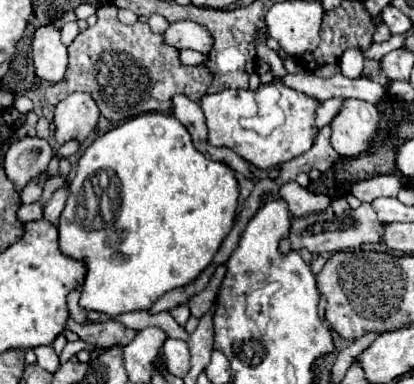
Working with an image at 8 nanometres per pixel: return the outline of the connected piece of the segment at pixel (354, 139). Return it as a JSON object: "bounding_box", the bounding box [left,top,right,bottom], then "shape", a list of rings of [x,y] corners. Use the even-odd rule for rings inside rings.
{"bounding_box":[330,99,378,157],"shape":[[[344,99],[330,127],[334,151],[344,157],[358,157],[370,147],[372,137],[378,133],[378,111],[372,103]]]}

